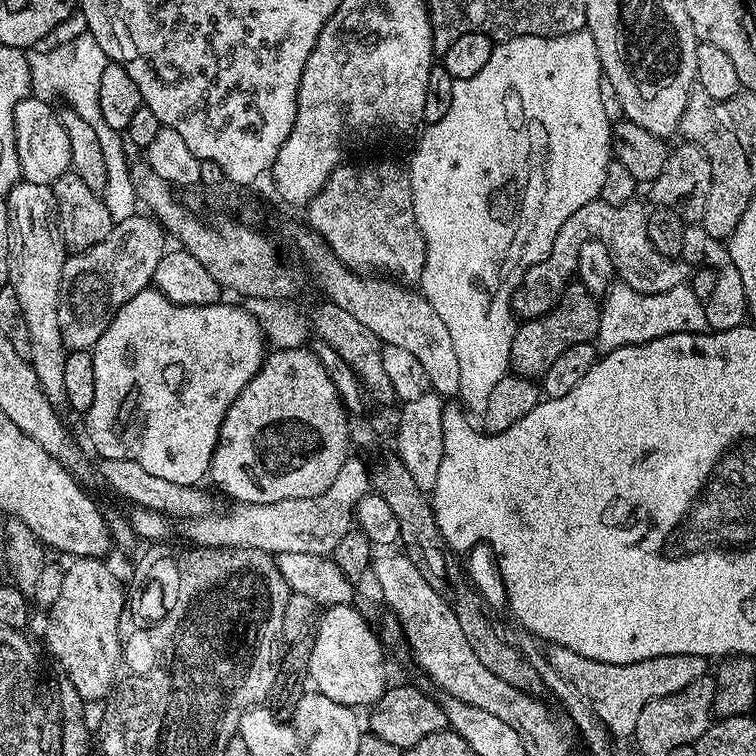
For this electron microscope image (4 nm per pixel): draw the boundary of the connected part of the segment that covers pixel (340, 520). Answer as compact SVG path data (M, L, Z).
M363 459L345 460L342 470L338 470L338 478L322 494L314 498L294 498L273 504L241 504L236 508L236 536L231 536L232 524L228 520L210 520L200 518L188 528L188 536L202 548L257 548L269 554L318 554L331 557L334 546L342 542L342 538L350 531L354 524L354 513L357 502L370 492L370 472Z

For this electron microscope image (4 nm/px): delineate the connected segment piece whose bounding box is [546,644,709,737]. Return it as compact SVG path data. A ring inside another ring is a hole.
M553 644L546 655L550 666L554 666L554 670L558 670L566 682L570 682L570 686L588 703L605 729L616 736L631 737L638 726L638 714L642 714L642 709L650 702L666 698L666 694L676 694L678 690L684 690L686 686L709 675L709 661L698 654L666 654L646 658L642 662L611 664L582 658L582 654L566 650L566 646Z

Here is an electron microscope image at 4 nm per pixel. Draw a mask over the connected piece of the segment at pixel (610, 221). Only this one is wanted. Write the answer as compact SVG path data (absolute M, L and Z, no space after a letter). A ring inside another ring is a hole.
M602 199L586 202L586 206L574 210L574 214L570 214L566 222L562 222L547 258L539 260L537 264L529 264L523 269L522 279L516 291L512 293L511 311L516 311L521 321L536 320L548 313L560 302L560 295L569 284L573 283L577 275L578 250L582 250L582 246L591 240L601 240L606 250L610 250L615 275L636 292L662 294L666 290L674 290L674 286L685 283L694 271L693 265L685 264L679 258L663 256L652 248L647 222L646 209L644 210L640 202L622 206L610 206Z

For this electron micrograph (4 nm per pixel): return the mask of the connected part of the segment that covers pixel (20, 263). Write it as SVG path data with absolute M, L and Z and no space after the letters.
M21 179L20 183L12 187L6 194L6 203L10 229L8 283L14 290L14 294L18 294L18 306L22 306L22 318L26 318L26 330L30 330L30 363L34 374L38 374L38 382L48 401L53 406L64 406L68 402L62 371L66 349L62 342L62 330L58 326L58 310L60 309L60 283L62 282L62 266L66 259L66 249L64 235L60 232L58 202L49 185L35 184Z

